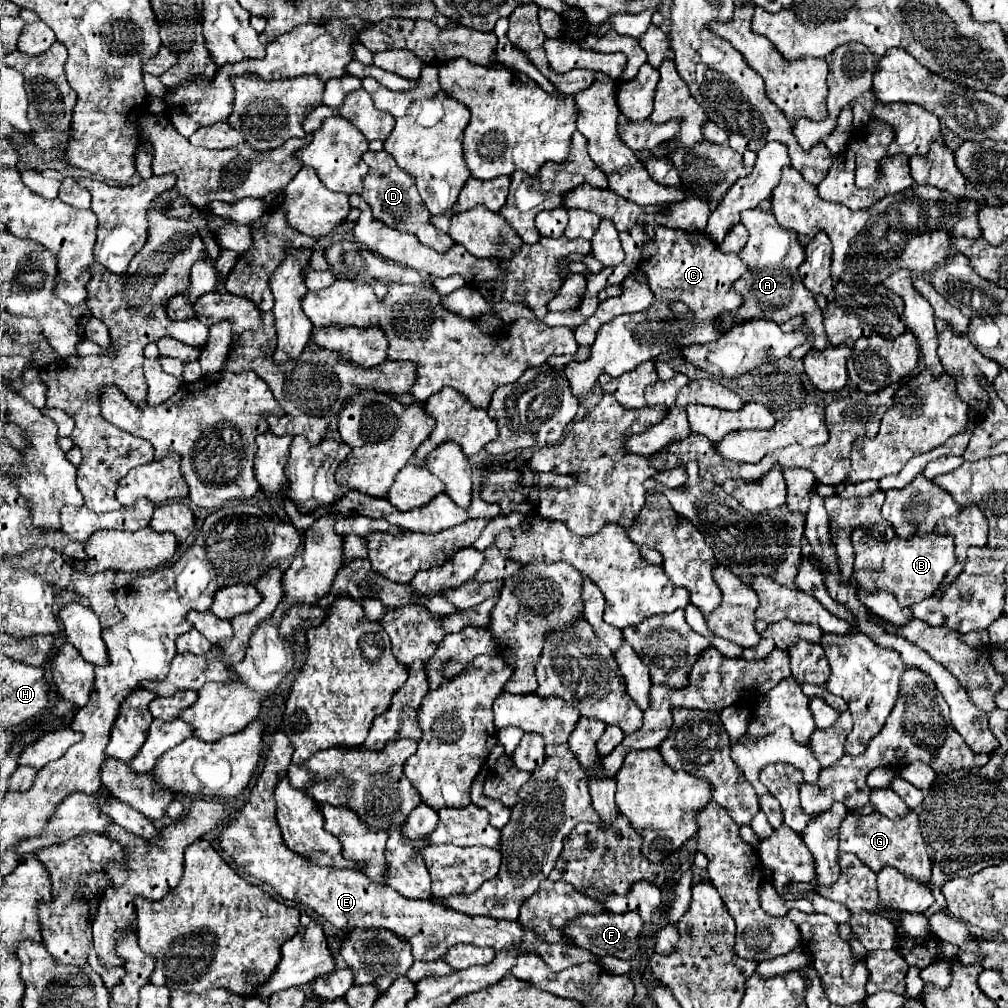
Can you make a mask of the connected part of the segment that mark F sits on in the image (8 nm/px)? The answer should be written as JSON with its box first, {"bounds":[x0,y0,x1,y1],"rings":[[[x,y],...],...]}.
{"bounds":[562,912,642,960],"rings":[[[602,912],[598,916],[578,916],[578,920],[570,920],[566,928],[562,928],[570,940],[596,956],[614,956],[620,960],[634,960],[638,950],[638,938],[642,932],[642,918],[636,912],[624,912],[624,914],[612,914]]]}

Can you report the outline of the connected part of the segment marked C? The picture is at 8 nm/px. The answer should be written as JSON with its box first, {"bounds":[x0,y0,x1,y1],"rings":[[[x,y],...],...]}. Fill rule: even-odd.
{"bounds":[564,226,746,398],"rings":[[[658,226],[654,240],[642,248],[640,268],[648,276],[656,302],[640,314],[618,316],[602,326],[592,346],[592,356],[566,366],[564,372],[570,380],[570,388],[578,398],[592,390],[602,372],[618,378],[646,360],[656,360],[660,354],[678,354],[680,348],[690,344],[714,342],[726,332],[720,326],[720,314],[734,312],[742,306],[742,296],[738,296],[732,286],[746,272],[746,264],[742,264],[738,254],[720,252],[718,244],[700,230],[688,232]],[[674,302],[684,302],[688,306],[686,316],[670,316],[670,304]]]}

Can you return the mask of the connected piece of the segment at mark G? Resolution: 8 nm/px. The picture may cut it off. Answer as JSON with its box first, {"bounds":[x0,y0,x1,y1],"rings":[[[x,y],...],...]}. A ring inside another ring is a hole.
{"bounds":[840,810,932,886],"rings":[[[914,810],[906,812],[906,816],[898,818],[886,818],[880,812],[872,812],[868,816],[860,812],[848,812],[844,824],[840,824],[840,850],[856,854],[864,864],[868,864],[874,872],[880,872],[882,866],[894,866],[902,874],[918,878],[924,886],[930,886],[930,872],[932,864],[926,854],[926,844],[920,834],[918,826],[918,814]]]}

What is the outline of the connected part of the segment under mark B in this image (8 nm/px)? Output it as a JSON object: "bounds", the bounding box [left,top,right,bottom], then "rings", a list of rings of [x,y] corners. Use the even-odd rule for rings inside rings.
{"bounds":[852,528,956,606],"rings":[[[858,528],[852,532],[852,546],[856,550],[856,562],[854,562],[856,584],[870,592],[874,590],[892,592],[902,606],[912,606],[932,596],[942,578],[946,576],[946,572],[950,570],[950,566],[954,566],[956,562],[954,540],[950,540],[950,536],[938,536],[938,534],[912,536],[912,538],[894,536],[890,542],[882,542]]]}

